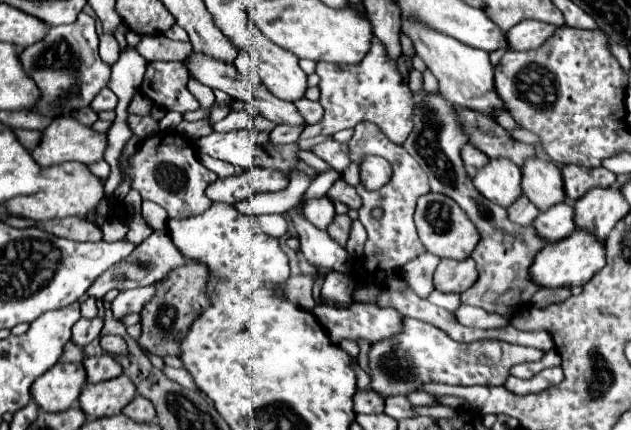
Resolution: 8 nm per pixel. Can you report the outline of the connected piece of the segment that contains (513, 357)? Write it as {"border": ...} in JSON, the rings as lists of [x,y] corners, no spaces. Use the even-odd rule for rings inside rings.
{"border":[[[402,318],[402,328],[390,340],[374,342],[368,354],[368,370],[370,370],[370,388],[388,398],[388,396],[408,396],[410,392],[420,390],[428,382],[444,382],[444,384],[488,384],[488,386],[504,386],[510,368],[514,364],[526,360],[538,360],[542,350],[508,344],[502,340],[478,340],[472,344],[458,344],[450,340],[440,328],[432,324],[422,324],[422,320]]]}

